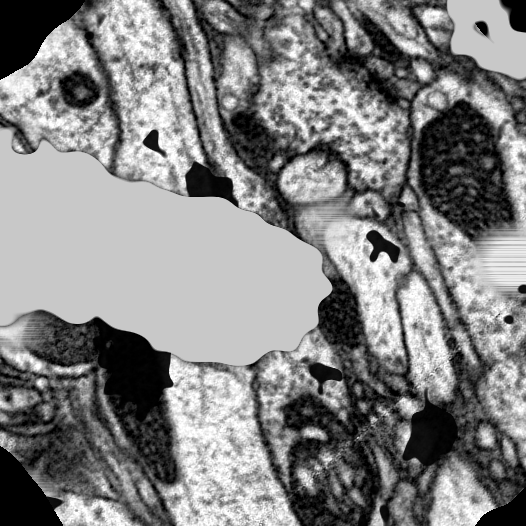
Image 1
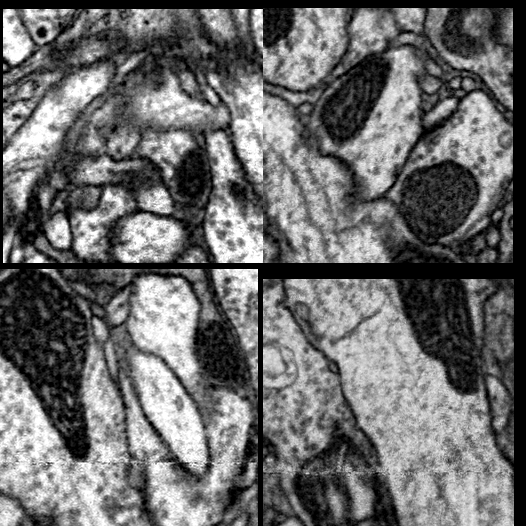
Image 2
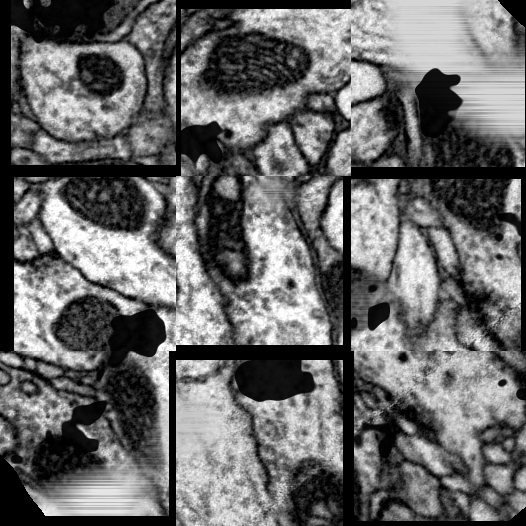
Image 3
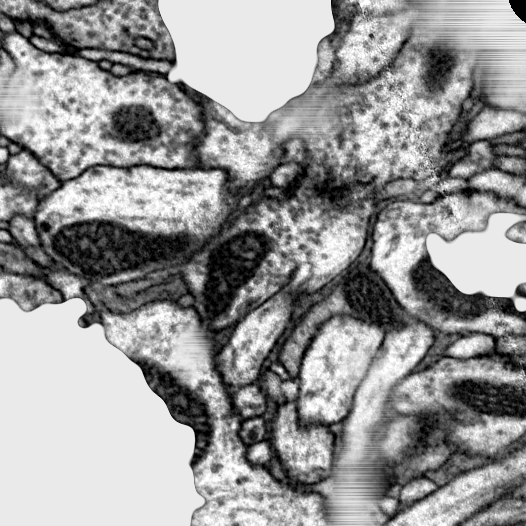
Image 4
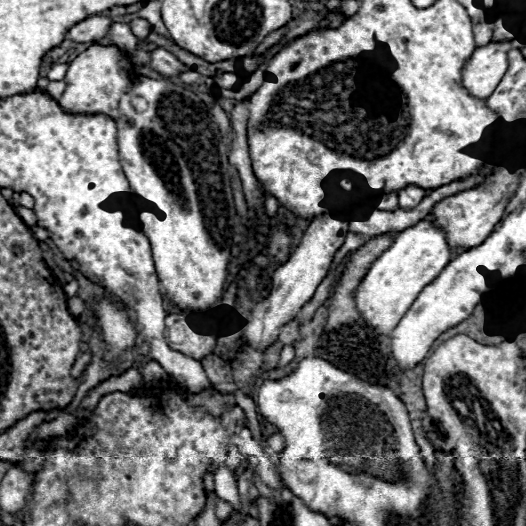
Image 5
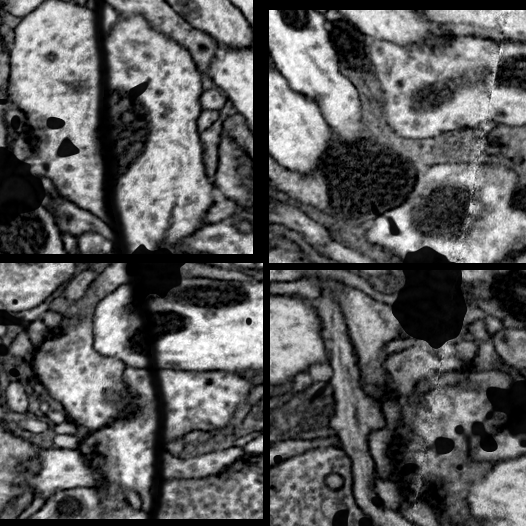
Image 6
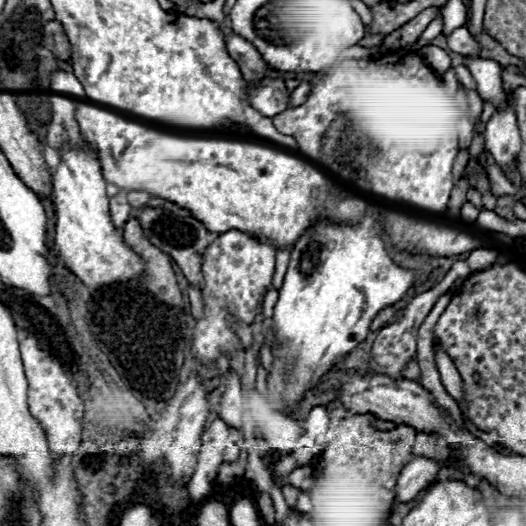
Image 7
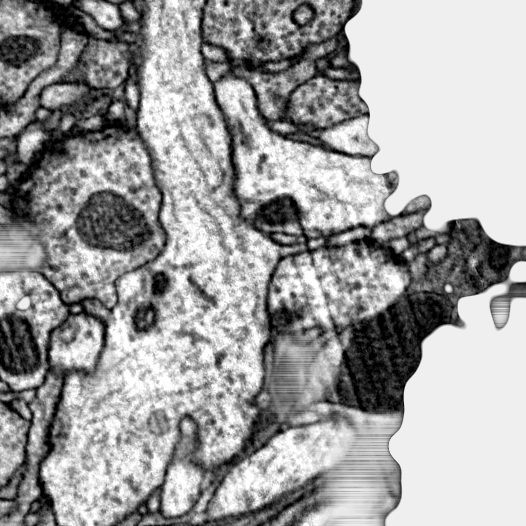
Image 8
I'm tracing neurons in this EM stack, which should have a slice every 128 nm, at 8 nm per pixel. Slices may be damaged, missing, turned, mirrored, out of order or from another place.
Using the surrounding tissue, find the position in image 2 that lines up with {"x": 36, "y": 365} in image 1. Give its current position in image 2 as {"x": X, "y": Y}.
{"x": 486, "y": 199}

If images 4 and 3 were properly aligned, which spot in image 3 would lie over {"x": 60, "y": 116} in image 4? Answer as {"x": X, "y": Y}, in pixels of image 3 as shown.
{"x": 28, "y": 303}

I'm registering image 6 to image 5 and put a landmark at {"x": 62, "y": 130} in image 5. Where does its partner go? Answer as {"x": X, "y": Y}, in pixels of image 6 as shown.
{"x": 112, "y": 427}

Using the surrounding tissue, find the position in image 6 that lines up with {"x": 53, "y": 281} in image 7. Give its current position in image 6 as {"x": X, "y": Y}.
{"x": 322, "y": 69}

